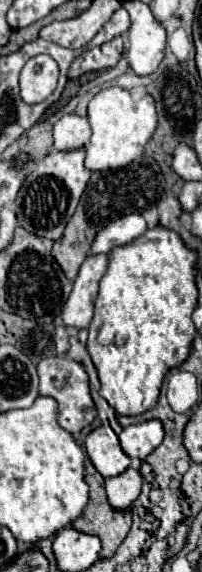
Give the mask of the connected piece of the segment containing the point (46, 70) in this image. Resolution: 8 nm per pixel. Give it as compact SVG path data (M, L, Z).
M32 57L20 73L20 97L28 105L42 103L54 91L58 81L58 65L52 57Z

